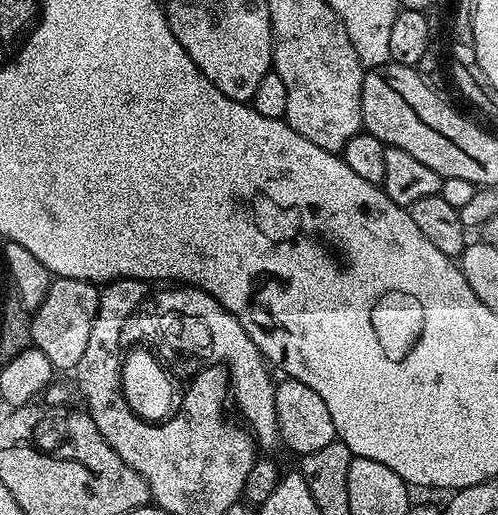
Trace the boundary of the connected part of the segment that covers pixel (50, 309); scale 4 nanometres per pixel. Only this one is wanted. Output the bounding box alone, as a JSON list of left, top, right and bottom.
[31,278,100,371]

